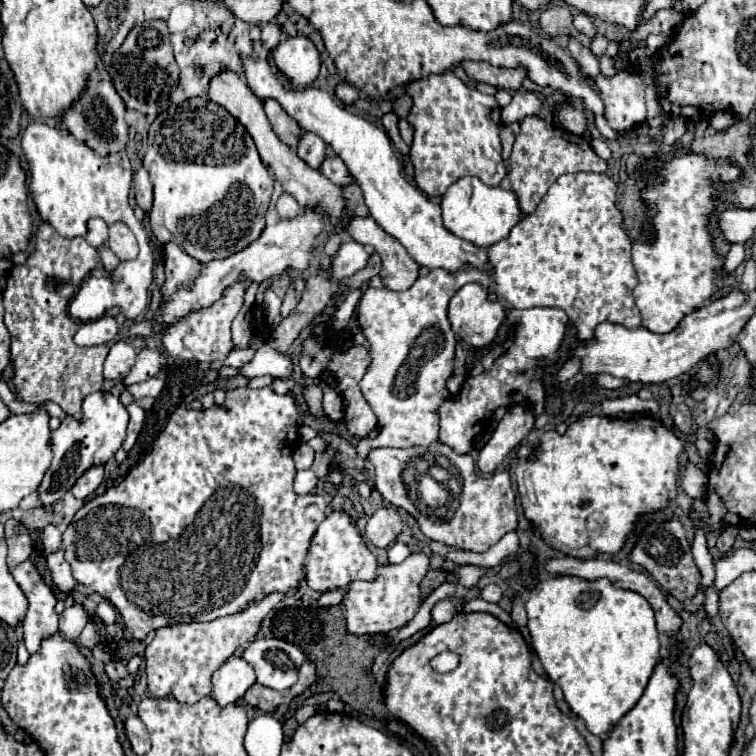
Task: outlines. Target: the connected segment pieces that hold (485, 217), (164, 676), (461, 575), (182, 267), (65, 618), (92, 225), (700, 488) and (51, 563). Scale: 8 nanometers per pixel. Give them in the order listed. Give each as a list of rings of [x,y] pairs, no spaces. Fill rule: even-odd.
[[[460,178],[460,182],[452,184],[442,198],[442,218],[444,226],[462,240],[468,240],[480,248],[488,248],[504,238],[508,238],[510,230],[520,222],[522,210],[518,204],[518,196],[512,190],[502,186],[486,186],[480,178]]]
[[[272,592],[268,596],[264,596],[262,600],[250,604],[246,610],[242,610],[240,614],[232,614],[232,616],[224,616],[224,618],[216,618],[212,622],[204,622],[204,624],[176,624],[176,626],[166,626],[156,630],[154,640],[146,646],[146,674],[148,674],[148,690],[152,692],[152,696],[156,698],[164,698],[164,696],[172,696],[178,702],[184,704],[194,704],[204,696],[212,694],[212,674],[236,652],[238,646],[242,646],[244,642],[252,640],[260,628],[260,622],[264,620],[264,616],[278,604],[282,602],[286,596],[292,594],[284,594],[284,592]]]
[[[462,566],[462,568],[456,568],[456,570],[452,572],[452,578],[454,578],[456,584],[460,584],[460,586],[464,586],[464,588],[472,588],[472,586],[476,586],[478,580],[480,580],[482,576],[486,576],[486,574],[488,574],[488,570],[482,568],[482,566]]]
[[[166,244],[166,284],[162,286],[162,296],[170,296],[176,286],[180,284],[192,284],[196,274],[200,272],[202,264],[196,262],[192,256],[184,254],[180,246],[176,244]]]
[[[74,604],[60,614],[60,632],[66,636],[66,640],[76,640],[90,618],[92,614],[82,604]]]
[[[92,218],[88,222],[88,234],[86,234],[86,242],[94,248],[100,248],[104,242],[108,240],[108,226],[102,218]]]
[[[686,464],[686,468],[682,470],[682,482],[680,482],[682,490],[686,496],[690,496],[692,500],[702,498],[706,494],[706,486],[708,486],[708,478],[702,470],[698,470],[694,464]]]
[[[58,550],[56,554],[50,554],[50,556],[48,556],[48,570],[50,570],[52,586],[54,586],[58,592],[68,594],[70,590],[74,590],[76,580],[72,578],[70,566],[68,566],[68,562],[64,560],[64,552],[62,552],[62,550]]]

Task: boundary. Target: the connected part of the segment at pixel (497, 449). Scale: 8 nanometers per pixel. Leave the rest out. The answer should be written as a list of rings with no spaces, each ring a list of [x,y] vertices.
[[[512,406],[500,420],[488,444],[480,450],[478,468],[482,474],[494,474],[504,458],[532,432],[534,416],[526,406]]]

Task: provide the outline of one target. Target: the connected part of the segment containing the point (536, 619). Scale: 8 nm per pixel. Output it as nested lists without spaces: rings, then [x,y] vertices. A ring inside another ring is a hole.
[[[558,576],[532,588],[524,606],[528,612],[532,648],[542,662],[542,668],[550,680],[562,688],[570,710],[586,722],[586,728],[592,734],[606,738],[612,726],[640,700],[648,678],[660,660],[660,640],[650,604],[632,590],[614,588],[608,578],[584,580],[576,576]]]

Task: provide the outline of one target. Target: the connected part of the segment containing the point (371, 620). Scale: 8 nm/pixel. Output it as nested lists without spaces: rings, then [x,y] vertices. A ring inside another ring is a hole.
[[[410,554],[402,564],[378,566],[376,582],[352,582],[346,592],[346,626],[350,634],[386,634],[402,628],[420,608],[420,580],[428,572],[428,556]]]

